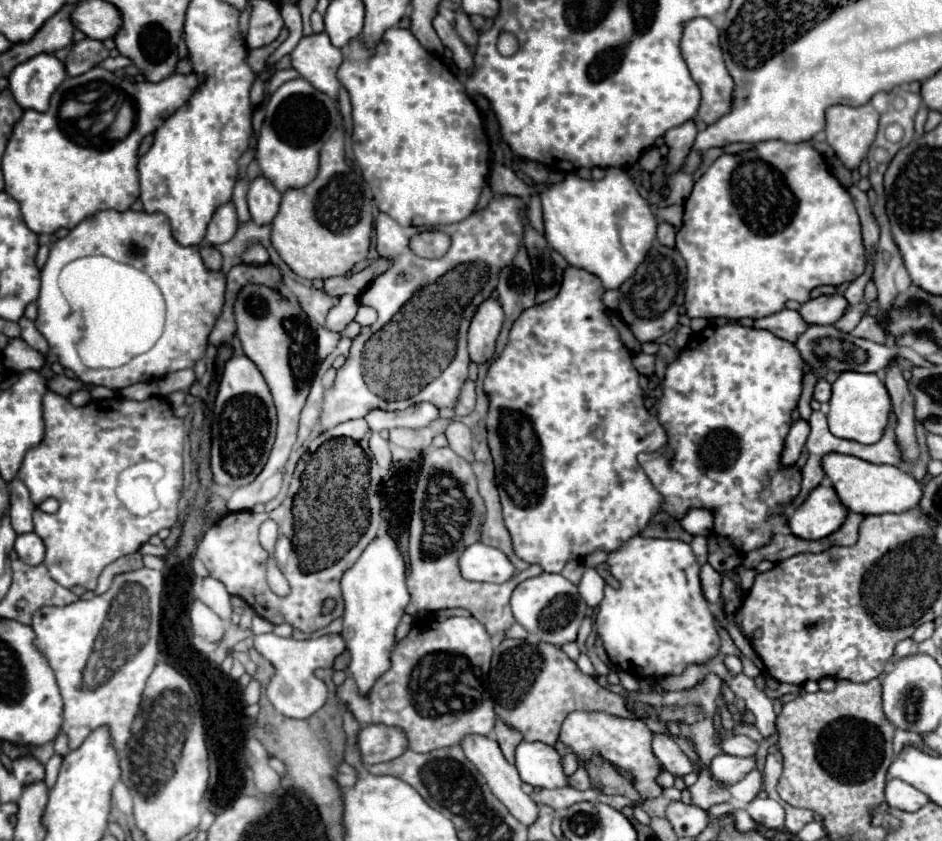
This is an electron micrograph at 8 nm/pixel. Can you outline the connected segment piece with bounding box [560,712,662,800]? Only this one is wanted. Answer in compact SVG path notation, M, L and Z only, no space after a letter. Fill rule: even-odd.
M572 712L560 732L560 740L574 750L578 758L582 758L586 764L594 754L602 754L610 764L634 774L634 788L644 796L644 800L650 800L654 796L662 794L662 788L656 784L656 776L662 772L660 764L652 752L652 730L644 724L642 718L628 720L618 716L608 716L602 712Z

